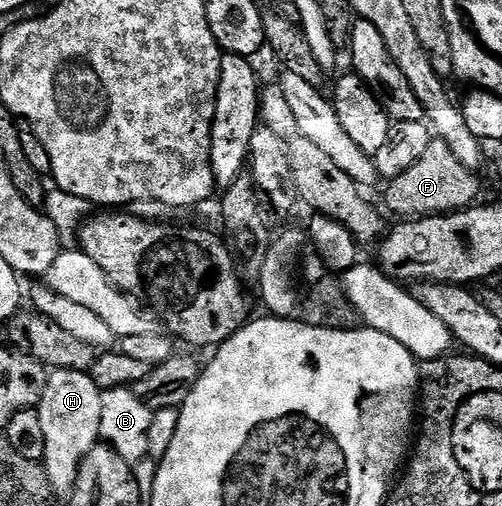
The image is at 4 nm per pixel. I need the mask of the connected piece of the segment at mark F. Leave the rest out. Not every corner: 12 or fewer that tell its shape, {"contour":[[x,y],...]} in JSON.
{"contour":[[434,138],[383,207],[400,218],[473,207],[473,169]]}

